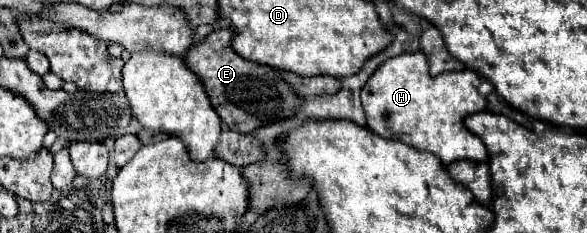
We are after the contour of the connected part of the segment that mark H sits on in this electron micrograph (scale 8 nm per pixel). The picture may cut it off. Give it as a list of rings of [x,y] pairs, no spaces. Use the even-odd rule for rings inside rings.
[[[402,53],[396,55],[388,61],[384,61],[374,73],[372,77],[366,81],[366,85],[360,91],[360,101],[366,113],[366,121],[368,121],[368,129],[378,133],[380,137],[386,139],[402,139],[404,143],[418,147],[422,151],[430,151],[434,153],[444,165],[458,161],[458,159],[470,159],[470,161],[486,161],[488,159],[488,151],[484,147],[484,143],[472,135],[466,127],[464,127],[464,117],[472,115],[474,111],[484,111],[486,109],[486,97],[482,97],[478,93],[478,85],[480,85],[480,77],[476,71],[472,69],[462,69],[462,71],[450,71],[450,73],[440,73],[436,77],[432,77],[428,73],[428,65],[426,65],[426,57],[422,53]]]

